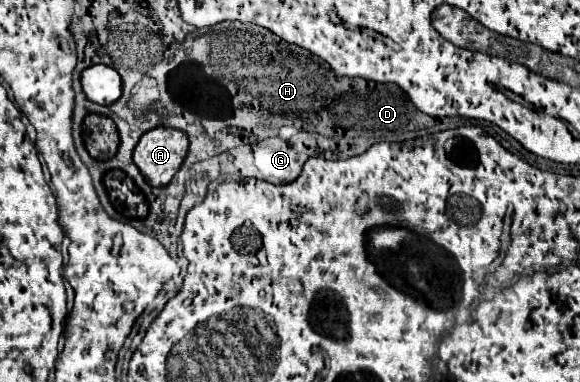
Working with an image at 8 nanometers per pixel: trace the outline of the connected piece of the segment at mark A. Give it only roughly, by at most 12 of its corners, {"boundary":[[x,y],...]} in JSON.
{"boundary":[[157,126],[133,150],[151,186],[167,186],[187,156],[185,132]]}

